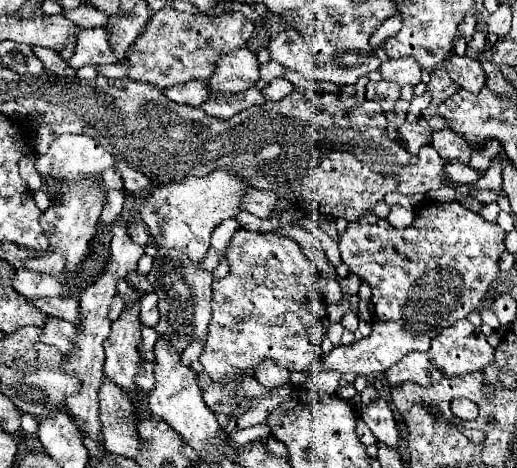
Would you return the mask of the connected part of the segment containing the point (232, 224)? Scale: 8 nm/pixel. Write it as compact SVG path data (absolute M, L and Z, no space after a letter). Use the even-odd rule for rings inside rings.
M225 220L221 222L219 228L215 228L213 232L213 238L211 238L211 246L209 246L209 252L207 252L207 258L201 262L201 268L211 272L219 260L225 256L227 252L227 246L229 246L229 240L233 236L233 232L239 228L239 222L237 220Z

